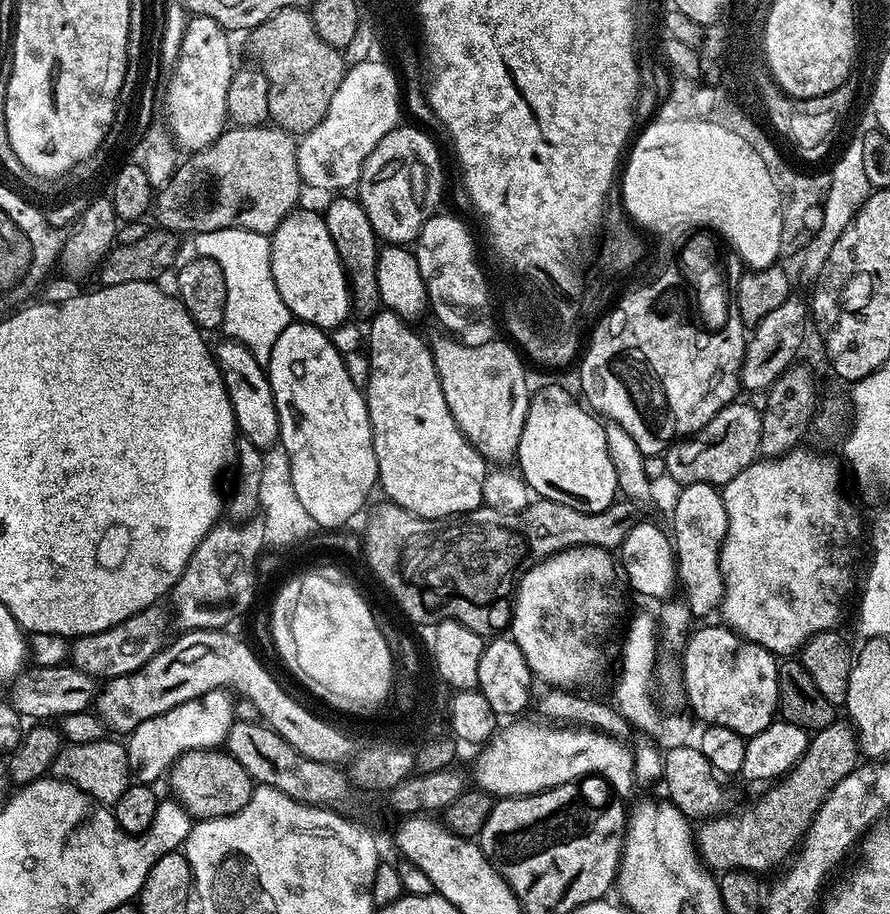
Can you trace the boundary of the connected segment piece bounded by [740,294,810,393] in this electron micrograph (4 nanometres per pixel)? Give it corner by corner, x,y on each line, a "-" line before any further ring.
792,294
786,302
782,302
782,306
770,310
770,314
766,314
766,318
762,318
762,322
751,329
744,350
744,365
740,371
740,383
745,389
763,393
785,370
792,367
797,359
796,351
804,340
804,323
809,323
809,320
809,305
805,301
803,304
796,294

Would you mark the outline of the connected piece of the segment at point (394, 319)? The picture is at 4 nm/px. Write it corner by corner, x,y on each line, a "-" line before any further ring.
387,310
377,312
367,324
368,379
363,394
370,414
374,454
378,458
379,491
384,491
391,503
427,520
473,512
483,505
482,482
490,468
480,451
464,437
450,414
450,406
446,406
429,341
424,341
409,321

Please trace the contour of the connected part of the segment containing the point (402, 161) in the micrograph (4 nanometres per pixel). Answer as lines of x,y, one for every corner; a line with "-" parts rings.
397,126
385,134
366,158
358,183
358,199
366,210
366,218
370,218
377,241
411,245
426,219
424,207
428,200
439,198
443,184
440,152
422,129

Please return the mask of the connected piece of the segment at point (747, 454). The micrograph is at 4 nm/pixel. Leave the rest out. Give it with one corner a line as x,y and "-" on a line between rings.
733,402
714,414
701,432
695,436
681,438
670,445
663,453
664,465
668,471
667,479
677,480
677,485
686,484
714,484
723,486
728,484
746,466
750,466
761,455
760,439
762,438
762,422
760,412
752,409
748,404

